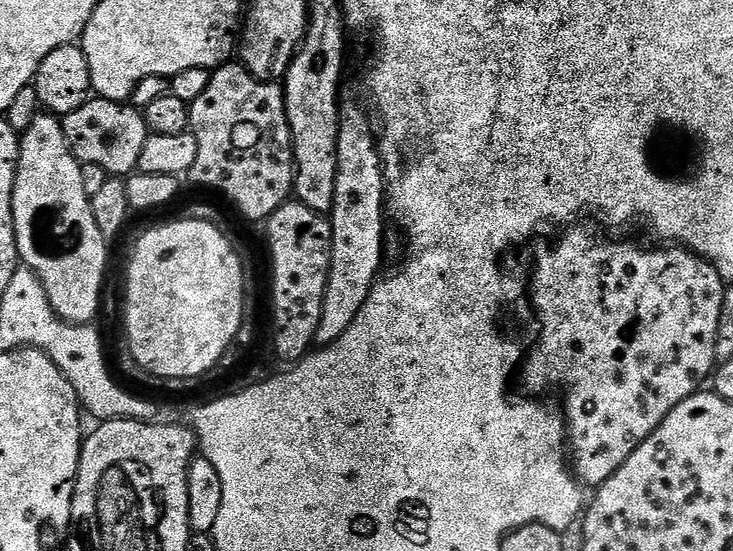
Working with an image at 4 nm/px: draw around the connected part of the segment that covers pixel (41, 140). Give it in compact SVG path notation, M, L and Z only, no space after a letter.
M39 114L20 136L20 157L16 167L12 213L16 245L21 261L42 282L50 298L50 306L68 324L92 324L100 308L100 291L104 288L104 271L108 268L109 241L104 239L98 222L94 222L92 201L82 186L81 163L66 142L61 117Z

